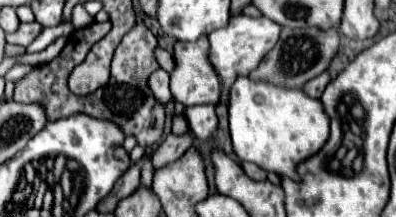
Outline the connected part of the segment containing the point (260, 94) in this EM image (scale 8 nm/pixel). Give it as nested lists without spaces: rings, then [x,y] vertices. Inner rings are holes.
[[[239,77],[231,87],[229,129],[233,151],[241,161],[251,161],[263,171],[281,177],[299,179],[295,167],[327,143],[329,119],[323,103],[307,97],[303,89],[283,89],[263,81],[251,81],[249,77]]]

